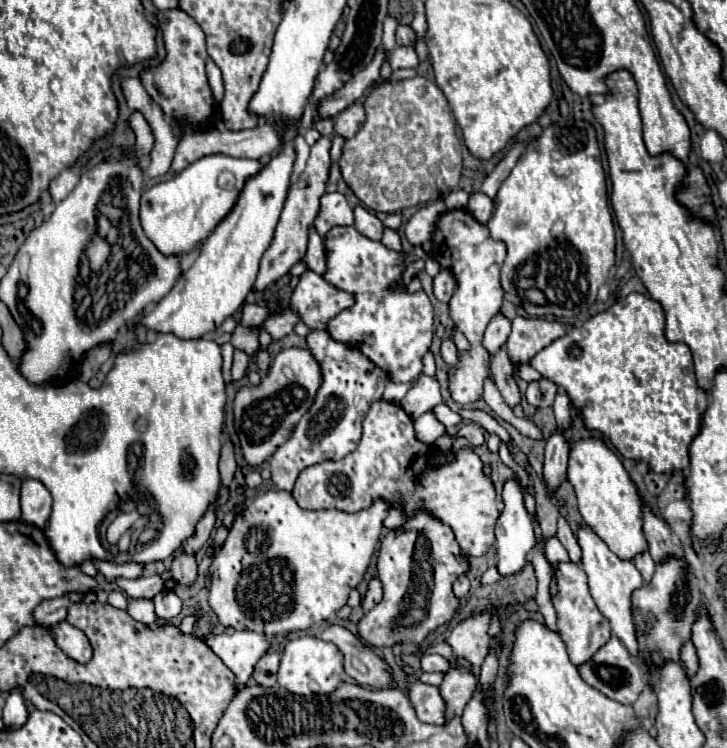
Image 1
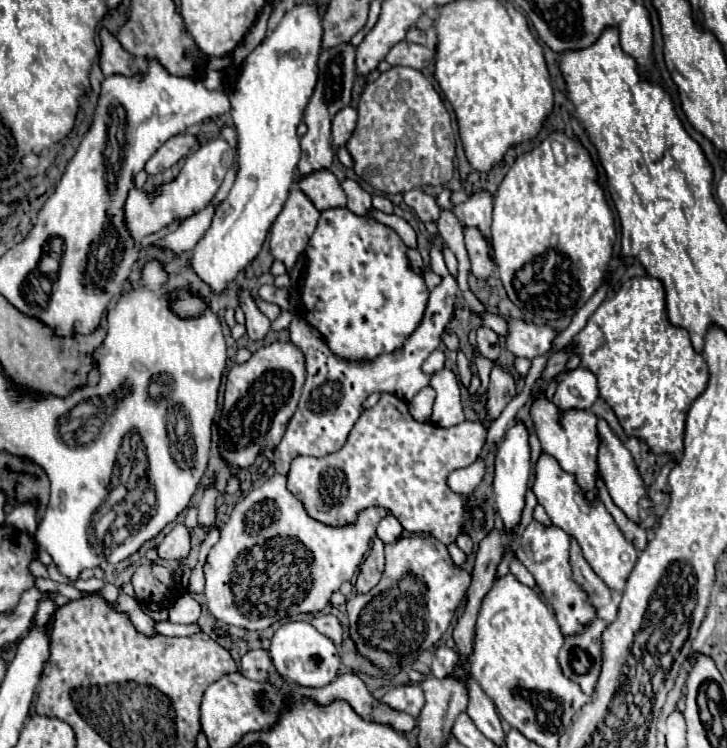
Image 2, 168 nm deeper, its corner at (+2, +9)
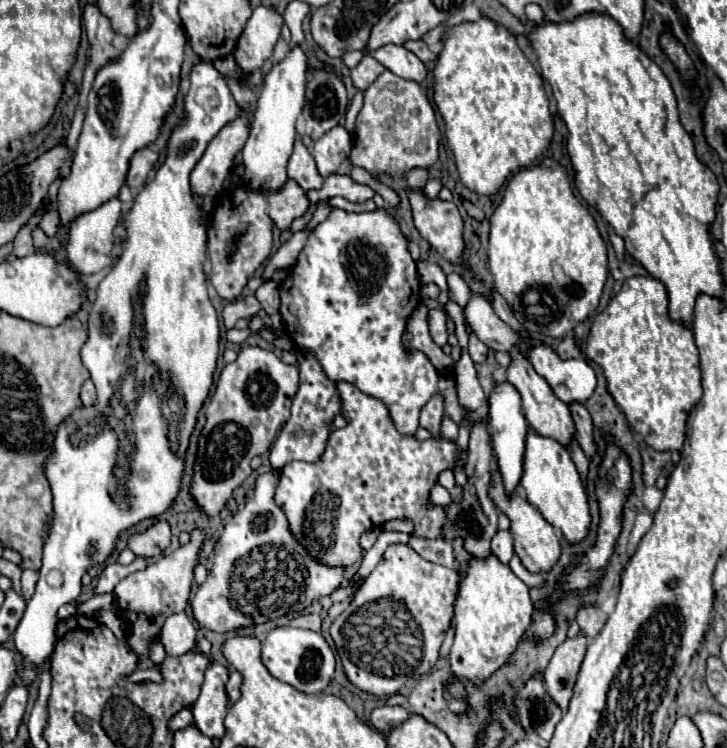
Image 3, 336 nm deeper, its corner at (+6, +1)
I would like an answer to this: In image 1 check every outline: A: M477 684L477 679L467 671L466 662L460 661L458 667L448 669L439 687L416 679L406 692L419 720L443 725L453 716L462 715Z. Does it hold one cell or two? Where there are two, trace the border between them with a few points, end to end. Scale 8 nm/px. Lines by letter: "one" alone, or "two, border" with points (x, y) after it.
A: two, border (439, 687), (440, 695), (446, 704), (445, 717), (447, 719)

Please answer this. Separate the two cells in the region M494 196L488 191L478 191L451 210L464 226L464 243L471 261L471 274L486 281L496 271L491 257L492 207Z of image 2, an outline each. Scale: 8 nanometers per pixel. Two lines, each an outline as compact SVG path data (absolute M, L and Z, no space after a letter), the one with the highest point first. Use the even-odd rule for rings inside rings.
M478 191L451 210L464 227L474 227L481 232L488 247L492 248L492 207L494 196L488 191Z
M464 227L464 243L471 261L471 274L477 280L486 281L496 271L496 264L483 235L474 227Z

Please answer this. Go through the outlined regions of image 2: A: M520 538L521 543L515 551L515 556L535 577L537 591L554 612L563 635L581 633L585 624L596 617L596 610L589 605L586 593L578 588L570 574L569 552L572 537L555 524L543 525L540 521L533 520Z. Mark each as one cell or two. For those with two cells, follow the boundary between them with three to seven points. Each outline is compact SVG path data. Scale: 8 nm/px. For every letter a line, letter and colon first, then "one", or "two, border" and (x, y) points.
A: one

